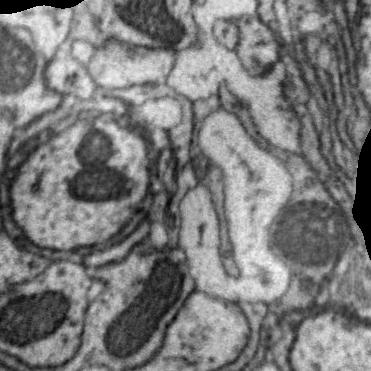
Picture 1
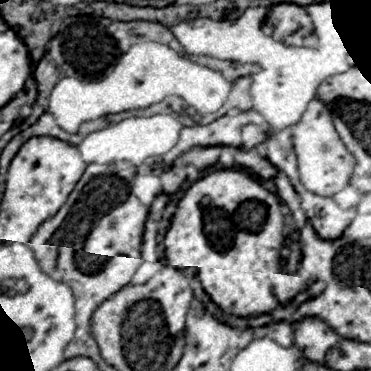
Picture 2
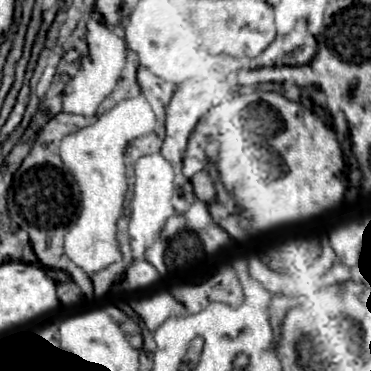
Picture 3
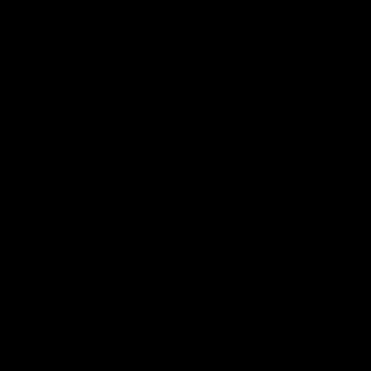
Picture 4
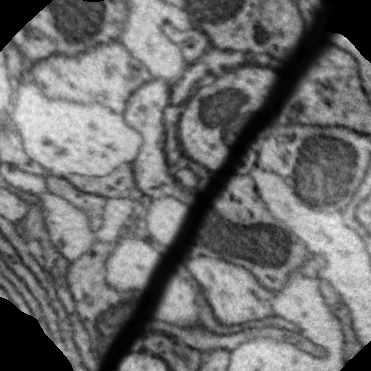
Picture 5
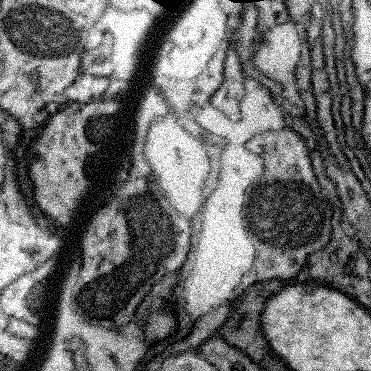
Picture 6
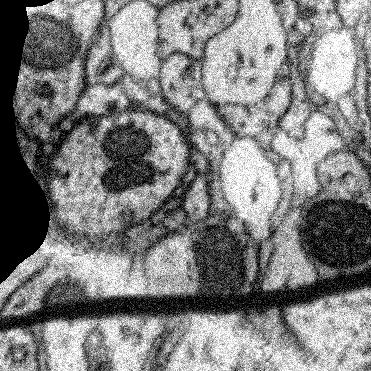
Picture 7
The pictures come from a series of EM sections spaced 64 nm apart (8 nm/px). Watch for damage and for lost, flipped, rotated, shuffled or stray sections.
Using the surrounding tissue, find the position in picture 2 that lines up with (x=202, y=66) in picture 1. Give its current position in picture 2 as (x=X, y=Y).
(x=283, y=78)

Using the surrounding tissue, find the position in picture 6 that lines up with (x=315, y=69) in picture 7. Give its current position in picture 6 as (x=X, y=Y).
(x=252, y=55)

